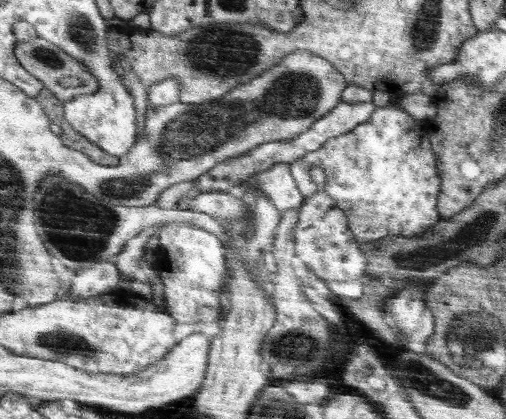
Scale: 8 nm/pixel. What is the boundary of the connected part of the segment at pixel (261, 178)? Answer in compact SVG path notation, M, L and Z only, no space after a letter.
M280 163L257 172L250 179L255 179L253 186L264 191L272 199L274 207L282 213L299 209L305 202L288 163Z

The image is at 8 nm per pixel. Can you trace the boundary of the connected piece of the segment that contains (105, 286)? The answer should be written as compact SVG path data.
M115 258L78 272L68 284L64 296L77 300L90 300L114 292L120 286L120 282L122 273Z

